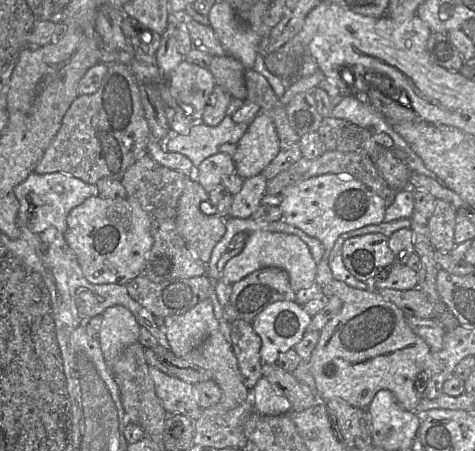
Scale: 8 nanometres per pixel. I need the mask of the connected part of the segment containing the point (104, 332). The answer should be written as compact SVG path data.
M110 306L103 312L97 339L110 369L126 347L139 341L140 327L124 306Z

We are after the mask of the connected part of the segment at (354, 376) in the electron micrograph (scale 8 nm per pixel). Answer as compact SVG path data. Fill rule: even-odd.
M333 279L331 295L340 298L342 307L320 332L317 345L306 362L321 401L341 398L350 405L367 409L380 390L391 391L405 410L415 411L422 396L419 387L429 345L409 327L406 314L385 300L377 290L360 290Z

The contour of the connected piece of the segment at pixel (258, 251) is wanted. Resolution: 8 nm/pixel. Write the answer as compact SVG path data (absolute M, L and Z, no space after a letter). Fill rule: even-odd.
M256 231L248 233L243 250L231 258L225 265L221 279L233 284L249 274L266 267L285 270L290 277L290 285L297 292L310 287L316 279L317 263L313 259L309 246L298 236L282 232Z

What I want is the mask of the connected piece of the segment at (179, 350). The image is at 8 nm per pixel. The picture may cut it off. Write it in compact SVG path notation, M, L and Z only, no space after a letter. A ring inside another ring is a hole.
M210 299L198 303L184 314L163 319L163 330L169 342L169 349L180 358L184 358L218 329L219 322L214 315Z

